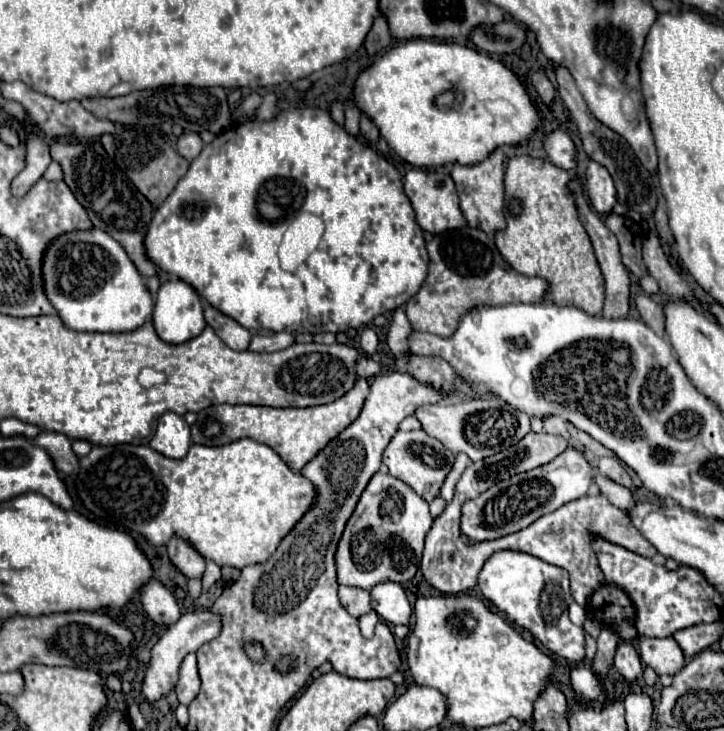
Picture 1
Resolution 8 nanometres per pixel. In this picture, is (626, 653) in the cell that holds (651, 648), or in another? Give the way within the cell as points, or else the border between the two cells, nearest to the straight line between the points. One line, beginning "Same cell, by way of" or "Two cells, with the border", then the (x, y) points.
Two cells, with the border (636, 643), (642, 664), (644, 664), (644, 666)

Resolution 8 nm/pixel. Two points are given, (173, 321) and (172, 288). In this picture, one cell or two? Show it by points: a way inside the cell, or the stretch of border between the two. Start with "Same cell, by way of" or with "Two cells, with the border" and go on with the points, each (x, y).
Same cell, by way of (173, 306)

